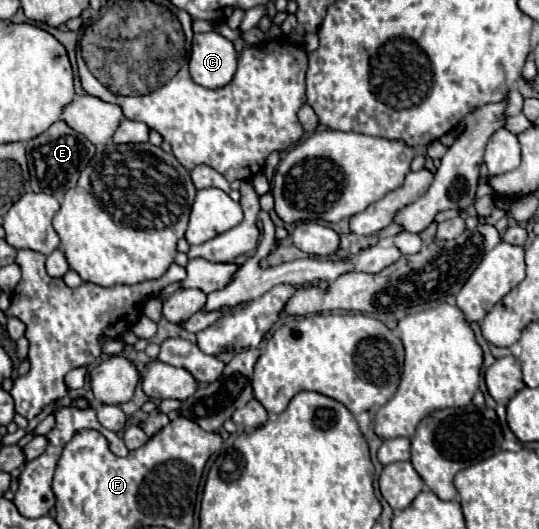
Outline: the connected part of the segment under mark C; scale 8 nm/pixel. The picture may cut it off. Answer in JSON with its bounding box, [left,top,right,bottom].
[189,31,237,87]

